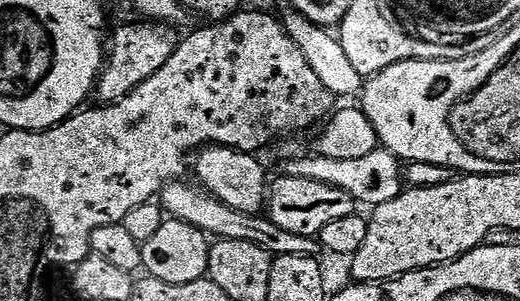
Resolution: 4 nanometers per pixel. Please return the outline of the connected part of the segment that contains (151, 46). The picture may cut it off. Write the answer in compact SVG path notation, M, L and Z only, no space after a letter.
M138 22L142 24L122 24L114 32L114 37L108 40L108 55L105 57L102 70L98 74L96 85L97 99L103 104L111 104L120 98L124 98L136 86L140 86L168 58L172 58L174 49L177 48L180 39L179 33L173 32L171 25L166 22Z

